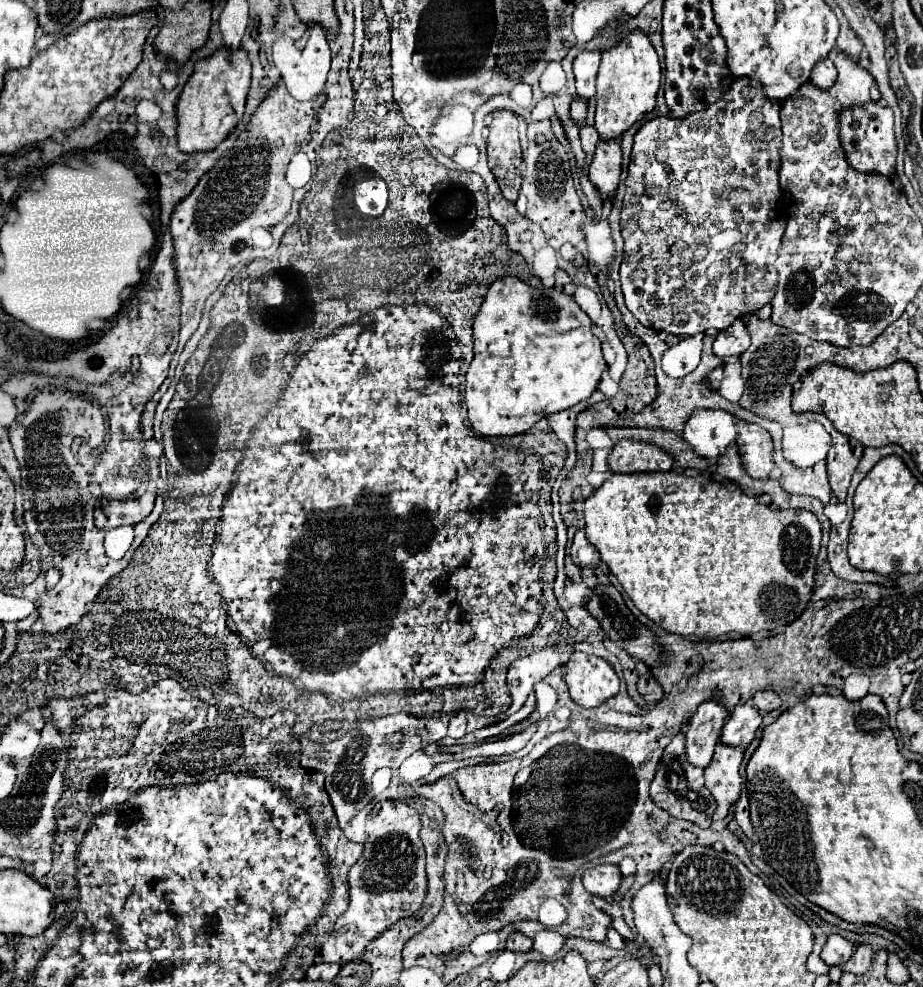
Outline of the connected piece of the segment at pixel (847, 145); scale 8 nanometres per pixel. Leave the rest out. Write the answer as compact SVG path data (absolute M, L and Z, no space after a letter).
M868 103L864 107L850 107L840 115L840 139L848 157L848 163L862 173L892 175L896 163L896 139L894 139L894 115L882 103Z

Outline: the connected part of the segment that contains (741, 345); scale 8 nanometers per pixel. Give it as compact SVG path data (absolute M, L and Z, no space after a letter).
M736 319L732 327L726 331L720 331L714 341L714 355L726 359L726 357L738 357L750 347L750 335L746 329L746 323L742 319Z

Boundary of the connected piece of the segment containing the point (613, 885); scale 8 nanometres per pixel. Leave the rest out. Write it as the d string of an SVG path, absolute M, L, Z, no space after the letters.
M598 865L584 871L584 887L596 897L612 897L622 881L622 873L616 865Z

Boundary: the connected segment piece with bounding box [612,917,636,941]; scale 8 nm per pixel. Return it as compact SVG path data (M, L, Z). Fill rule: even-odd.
M614 917L614 921L612 921L612 927L626 939L626 941L636 941L636 935L630 931L630 927L624 923L624 919L620 919L620 917Z

